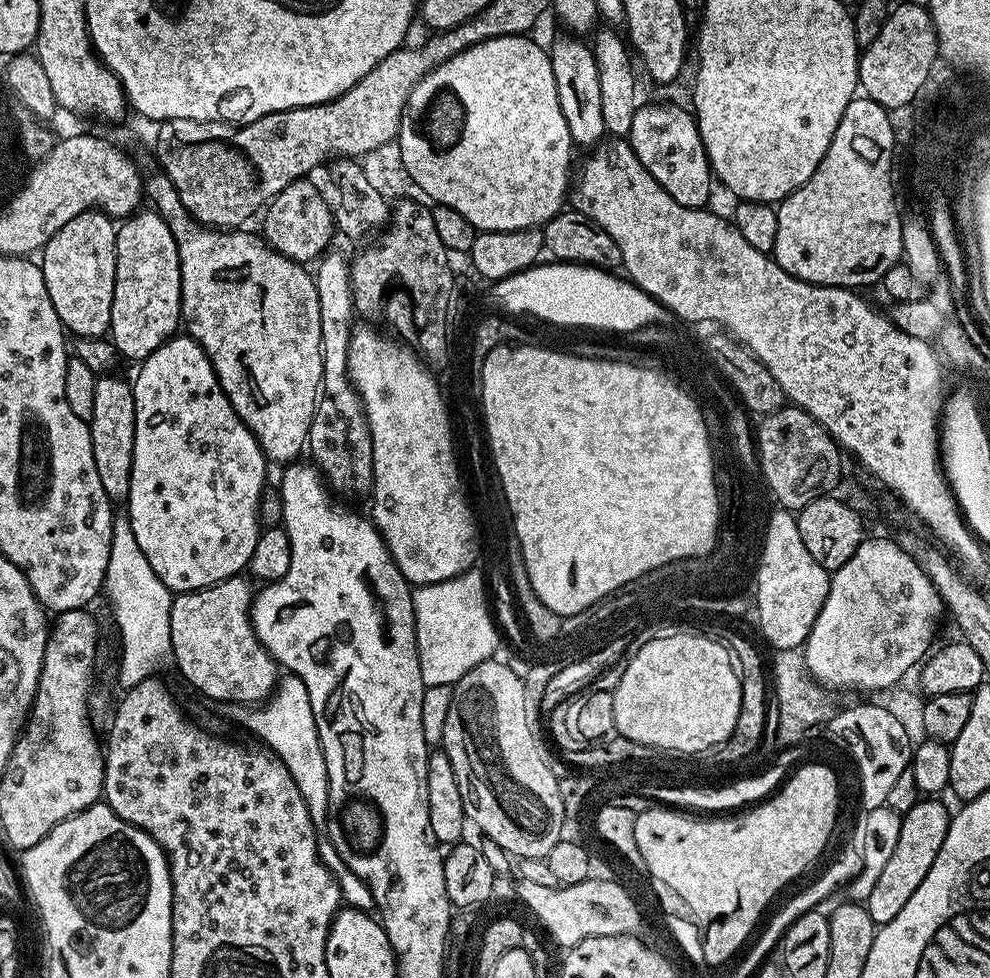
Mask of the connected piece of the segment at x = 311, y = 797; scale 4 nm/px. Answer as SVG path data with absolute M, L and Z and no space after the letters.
M291 674L279 677L271 696L259 706L249 707L247 704L220 704L218 710L232 720L241 720L257 736L259 743L267 751L284 763L290 770L290 778L294 778L294 786L298 786L298 794L306 802L306 810L314 818L327 813L328 807L328 771L326 758L322 754L322 746L318 738L318 726L314 722L314 710L310 710L310 694L302 682L302 678Z

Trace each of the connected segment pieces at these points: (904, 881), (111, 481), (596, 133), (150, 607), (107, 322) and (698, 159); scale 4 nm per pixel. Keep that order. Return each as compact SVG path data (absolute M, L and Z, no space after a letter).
M921 798L917 800L909 812L903 813L898 834L898 846L894 846L894 854L878 882L874 882L874 890L870 890L870 898L866 907L870 918L877 926L898 918L902 906L914 898L914 890L922 886L926 874L930 874L930 866L934 866L934 858L938 858L938 850L942 850L942 842L946 838L950 808L940 798Z
M115 374L97 375L94 386L93 416L86 421L94 450L94 466L109 500L124 502L130 490L130 474L134 466L134 430L136 429L136 399L131 383Z
M560 34L550 47L552 69L554 70L554 86L558 86L558 106L562 106L562 118L566 118L566 130L570 130L570 138L577 149L591 149L605 139L606 133L602 122L602 89L598 83L598 62L594 62L594 54L583 39L572 34Z
M120 506L113 511L111 524L111 550L104 575L104 594L114 612L120 634L120 666L118 682L123 691L138 683L151 679L160 664L172 651L170 642L170 610L174 594L151 569L146 554L134 536L127 507Z
M99 210L83 212L49 238L42 249L46 290L58 318L73 337L103 337L112 326L116 277L116 229L113 217Z
M648 104L637 107L634 126L630 126L627 139L634 154L650 170L650 174L678 202L687 208L702 208L712 196L714 173L708 155L696 128L693 113L676 104Z

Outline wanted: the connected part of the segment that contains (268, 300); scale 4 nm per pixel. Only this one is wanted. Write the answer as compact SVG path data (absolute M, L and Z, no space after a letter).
M151 151L144 152L141 156L138 156L138 167L143 173L143 195L145 197L152 196L153 204L151 205L170 226L170 232L174 234L176 245L179 247L180 314L183 327L186 329L187 335L196 340L198 346L202 346L202 350L210 358L210 362L216 371L218 382L222 386L230 406L234 406L238 418L242 418L242 422L254 434L254 438L258 442L258 446L263 450L265 457L273 465L287 466L299 457L296 456L299 452L303 453L305 451L308 443L310 422L316 413L316 399L320 393L320 383L322 382L322 314L319 311L315 277L305 265L301 265L296 260L288 259L280 252L274 251L257 233L254 235L250 232L244 232L248 230L213 229L197 223L182 204L181 196L178 194L177 188L173 186L169 176L164 174L157 167L157 164L158 161Z

